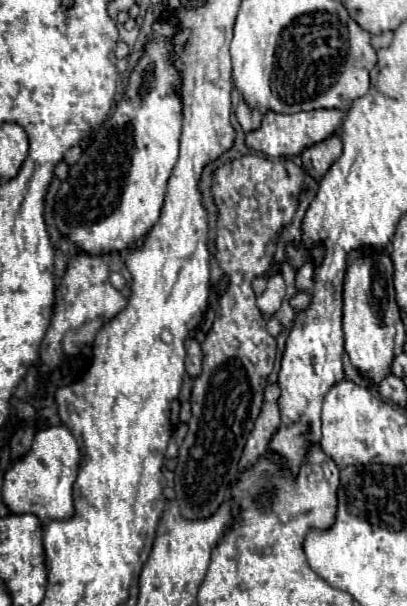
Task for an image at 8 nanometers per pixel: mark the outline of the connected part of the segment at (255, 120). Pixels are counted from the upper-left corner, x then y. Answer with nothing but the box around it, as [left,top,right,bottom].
[235,100,263,134]

